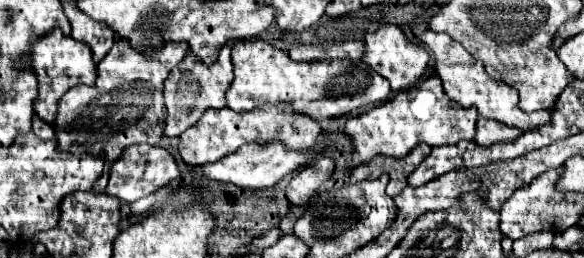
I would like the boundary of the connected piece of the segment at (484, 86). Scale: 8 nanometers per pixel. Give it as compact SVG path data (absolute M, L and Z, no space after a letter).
M428 30L420 38L434 52L434 58L436 58L436 66L434 68L436 68L436 74L444 82L446 94L450 98L454 98L458 104L462 104L462 106L476 106L480 116L498 120L498 122L502 122L506 126L514 126L514 128L520 128L520 130L534 130L534 128L544 126L544 124L548 124L552 120L554 108L542 110L542 112L524 112L518 106L518 92L512 86L508 86L506 82L490 78L486 74L482 62L476 62L466 52L466 48L462 44L458 44L456 40L452 40L448 34L440 34L440 32Z

